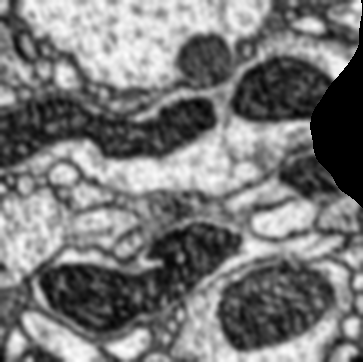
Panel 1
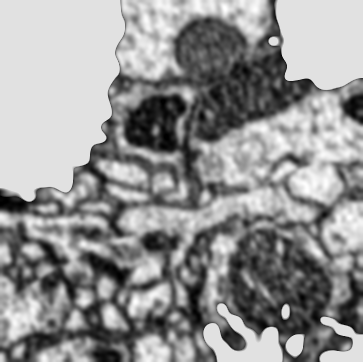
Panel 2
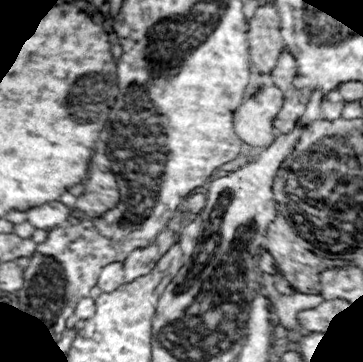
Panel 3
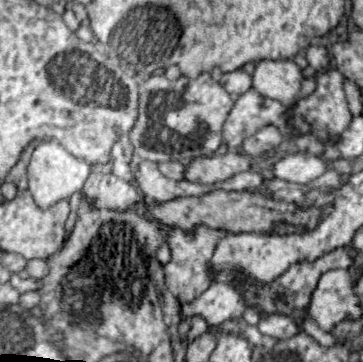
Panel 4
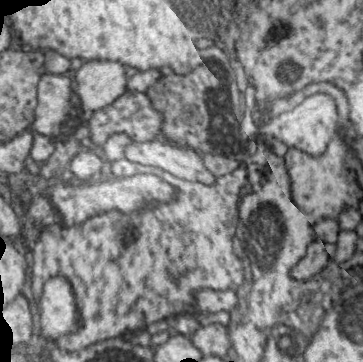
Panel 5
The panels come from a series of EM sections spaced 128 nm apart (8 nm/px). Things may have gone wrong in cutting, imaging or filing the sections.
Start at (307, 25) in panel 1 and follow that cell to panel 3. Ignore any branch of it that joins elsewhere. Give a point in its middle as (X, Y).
(116, 0)

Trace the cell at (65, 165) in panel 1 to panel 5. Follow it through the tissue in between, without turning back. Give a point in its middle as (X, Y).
(85, 164)

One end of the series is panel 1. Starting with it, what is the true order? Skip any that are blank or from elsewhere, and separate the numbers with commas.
1, 3, 2, 4, 5

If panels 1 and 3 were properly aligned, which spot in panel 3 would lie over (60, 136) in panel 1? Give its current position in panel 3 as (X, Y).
(78, 256)

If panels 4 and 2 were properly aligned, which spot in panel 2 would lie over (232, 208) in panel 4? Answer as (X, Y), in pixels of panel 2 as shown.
(121, 211)

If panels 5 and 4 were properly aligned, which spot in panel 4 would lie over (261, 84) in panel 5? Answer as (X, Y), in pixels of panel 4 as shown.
(96, 119)

